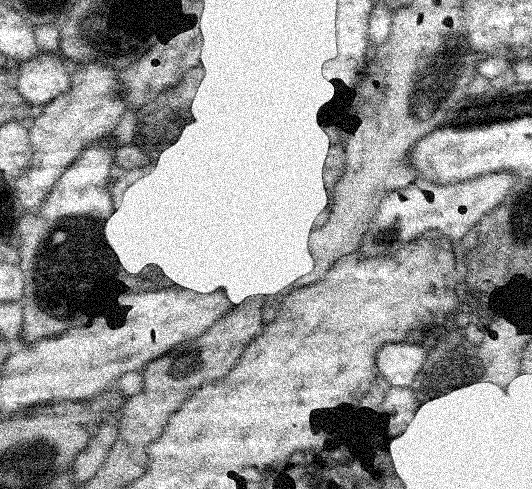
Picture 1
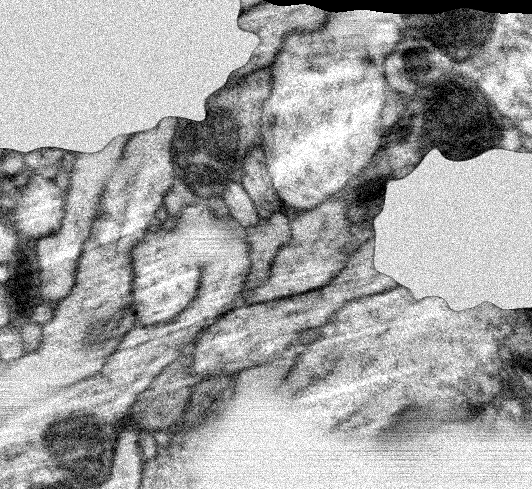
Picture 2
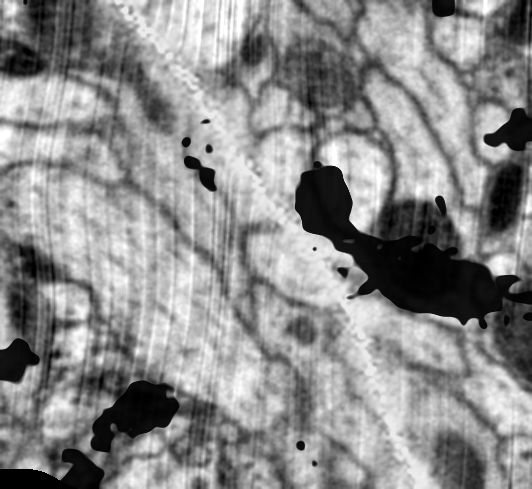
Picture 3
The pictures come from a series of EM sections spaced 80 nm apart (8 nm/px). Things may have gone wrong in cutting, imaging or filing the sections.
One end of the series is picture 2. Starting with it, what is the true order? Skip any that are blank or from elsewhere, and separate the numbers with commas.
2, 3, 1

